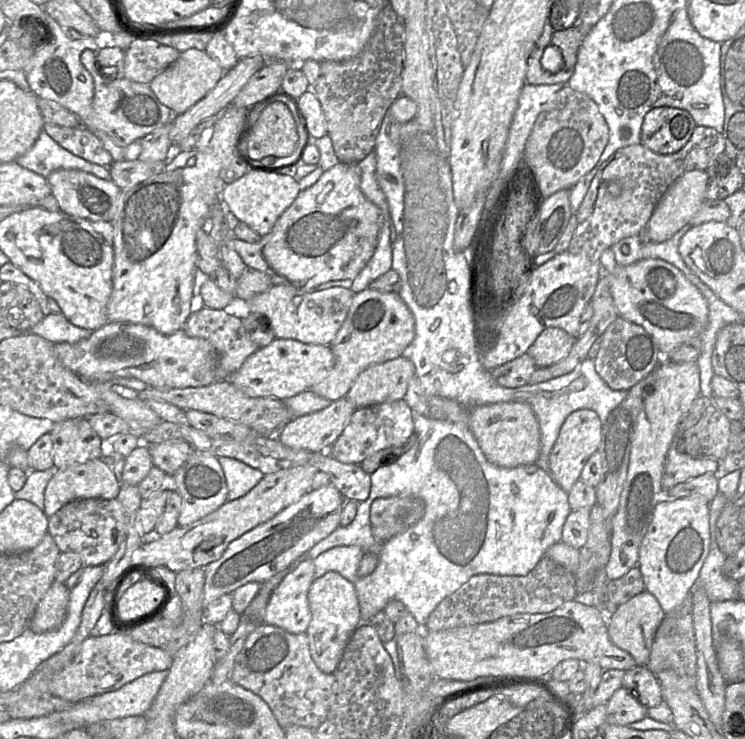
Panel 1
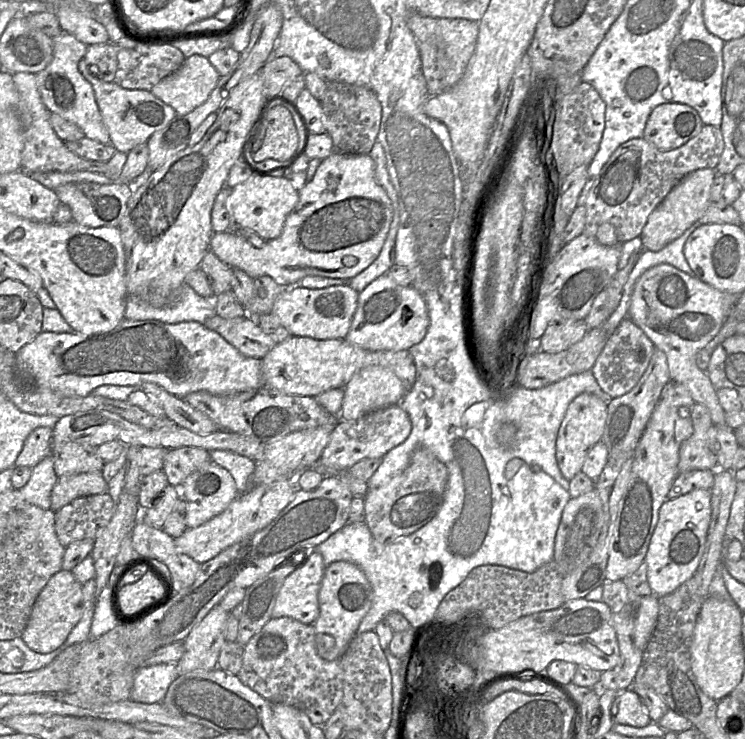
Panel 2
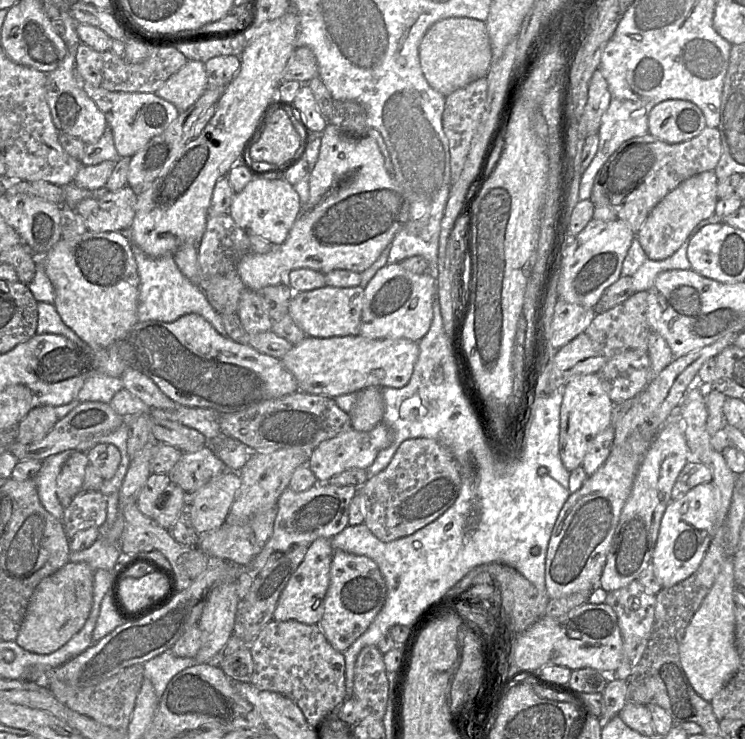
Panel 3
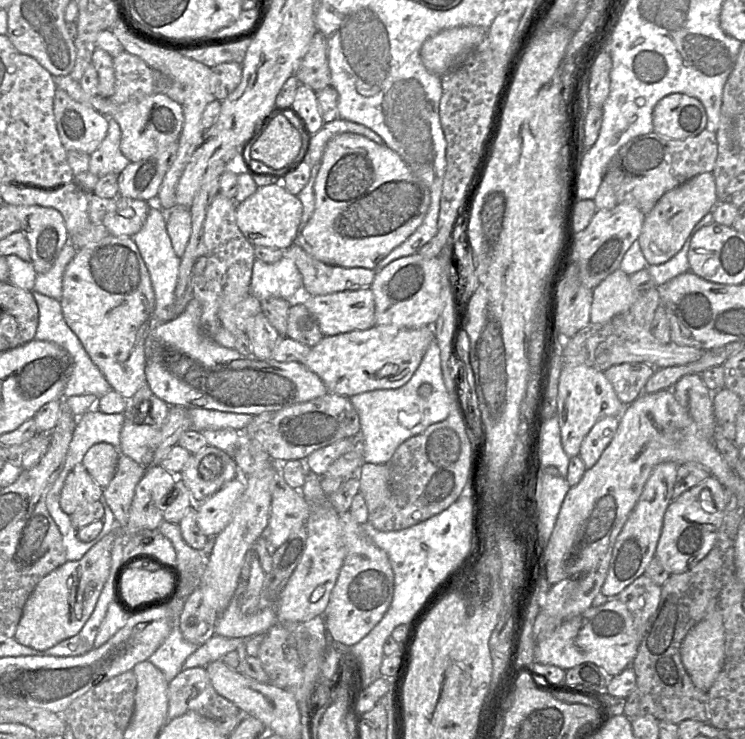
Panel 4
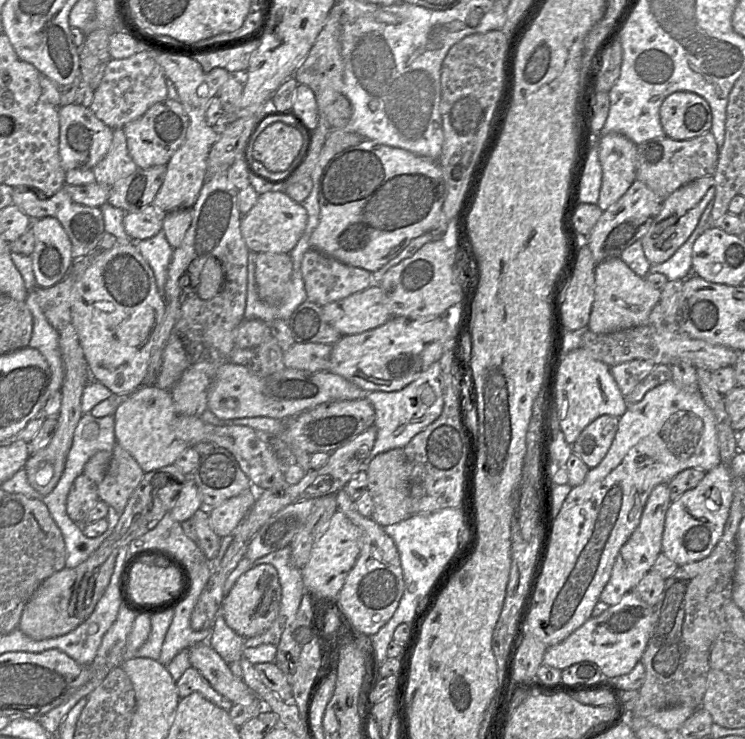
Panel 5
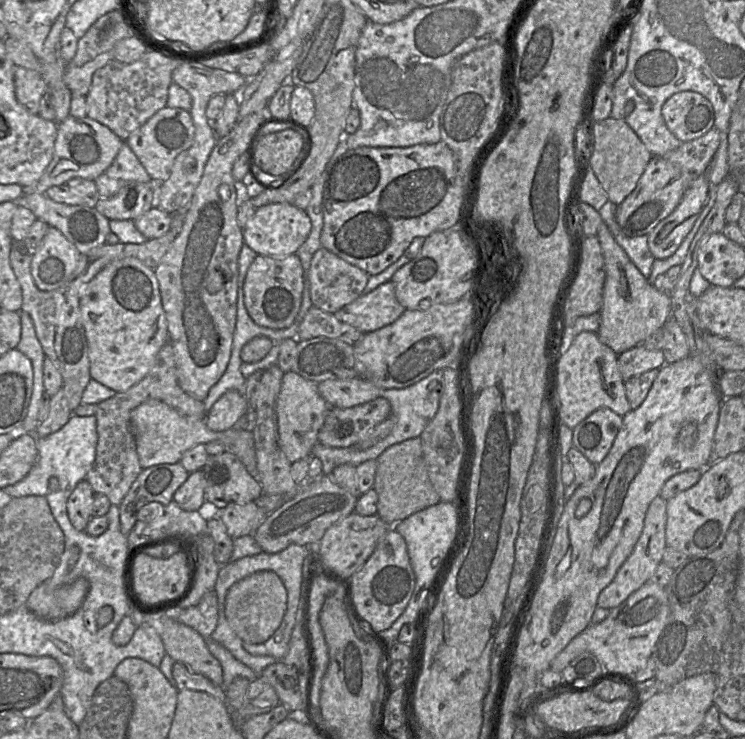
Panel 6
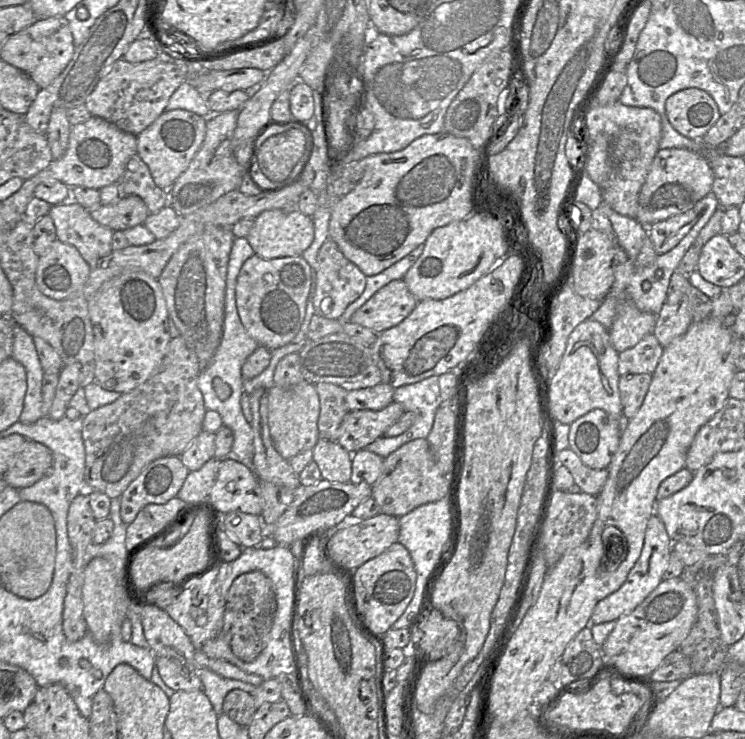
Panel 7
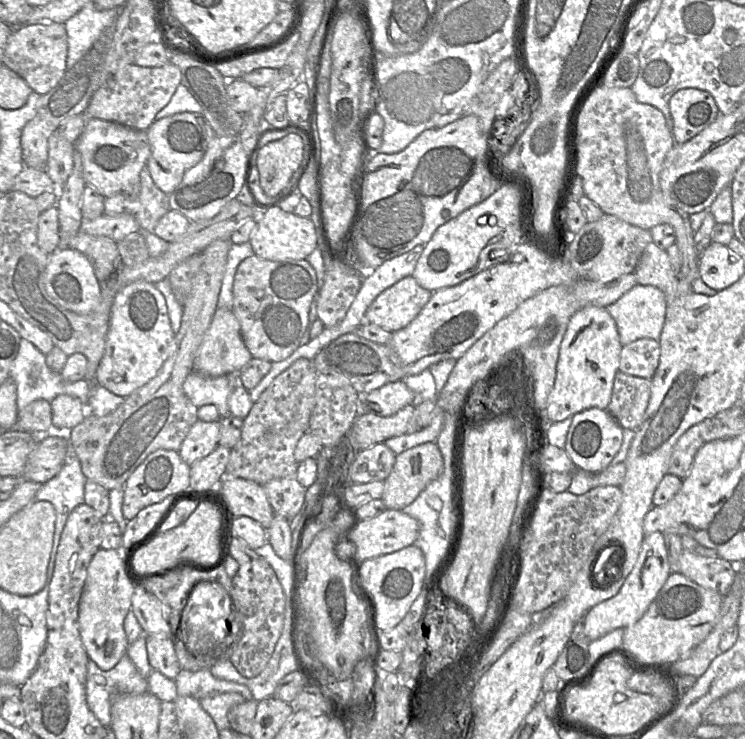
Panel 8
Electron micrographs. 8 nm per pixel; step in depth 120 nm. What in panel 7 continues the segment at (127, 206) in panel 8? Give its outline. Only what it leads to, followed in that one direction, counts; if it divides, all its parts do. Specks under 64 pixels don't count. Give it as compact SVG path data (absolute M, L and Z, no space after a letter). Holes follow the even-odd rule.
M138 154L127 162L125 172L113 184L99 189L101 205L117 202L127 195L137 195L146 204L149 213L157 213L169 203L169 191L159 188L148 166Z

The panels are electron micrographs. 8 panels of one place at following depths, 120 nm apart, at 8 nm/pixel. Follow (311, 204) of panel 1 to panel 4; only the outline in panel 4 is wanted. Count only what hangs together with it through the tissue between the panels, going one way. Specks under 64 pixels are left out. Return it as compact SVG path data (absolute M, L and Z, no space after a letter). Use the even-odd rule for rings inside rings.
M354 133L338 134L327 143L314 182L314 196L314 212L293 244L325 264L371 270L417 230L431 202L427 185L412 173L395 151Z

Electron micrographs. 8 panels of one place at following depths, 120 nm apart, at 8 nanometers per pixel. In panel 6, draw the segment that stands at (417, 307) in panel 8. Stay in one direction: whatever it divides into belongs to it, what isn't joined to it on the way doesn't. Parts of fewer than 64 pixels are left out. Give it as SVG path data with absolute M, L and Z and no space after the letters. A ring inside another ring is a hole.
M388 281L360 295L333 315L365 334L392 324L405 310L396 297L394 284Z

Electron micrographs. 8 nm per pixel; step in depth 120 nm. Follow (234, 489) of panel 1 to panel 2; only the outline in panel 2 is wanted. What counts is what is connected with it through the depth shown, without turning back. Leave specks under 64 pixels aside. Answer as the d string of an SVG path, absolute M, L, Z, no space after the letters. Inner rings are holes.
M210 451L211 460L226 469L235 480L238 494L247 492L252 487L255 462L245 456L224 451Z

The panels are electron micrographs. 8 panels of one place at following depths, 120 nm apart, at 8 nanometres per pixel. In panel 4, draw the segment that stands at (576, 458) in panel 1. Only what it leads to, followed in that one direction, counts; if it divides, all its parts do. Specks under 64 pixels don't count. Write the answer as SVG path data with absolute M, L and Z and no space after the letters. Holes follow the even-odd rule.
M586 365L563 366L559 377L557 416L565 453L570 458L578 456L583 439L596 422L606 416L620 417L625 407L604 372Z

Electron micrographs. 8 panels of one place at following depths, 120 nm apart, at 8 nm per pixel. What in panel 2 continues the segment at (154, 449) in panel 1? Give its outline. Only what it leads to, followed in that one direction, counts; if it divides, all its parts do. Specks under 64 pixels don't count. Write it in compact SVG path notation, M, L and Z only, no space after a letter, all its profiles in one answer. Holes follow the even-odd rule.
M180 447L169 449L163 461L162 471L168 484L180 486L195 471L212 462L210 452L198 447Z

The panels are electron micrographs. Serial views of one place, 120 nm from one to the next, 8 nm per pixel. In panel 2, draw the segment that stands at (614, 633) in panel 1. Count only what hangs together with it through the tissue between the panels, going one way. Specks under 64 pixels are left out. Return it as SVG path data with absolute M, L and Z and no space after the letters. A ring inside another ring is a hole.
M655 595L641 597L635 613L632 640L644 651L655 629L658 618L658 598Z

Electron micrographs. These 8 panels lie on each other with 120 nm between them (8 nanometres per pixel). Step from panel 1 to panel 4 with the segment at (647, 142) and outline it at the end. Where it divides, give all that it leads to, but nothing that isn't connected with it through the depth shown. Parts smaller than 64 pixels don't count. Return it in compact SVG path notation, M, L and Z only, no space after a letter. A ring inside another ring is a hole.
M672 93L658 101L652 120L653 132L668 139L684 140L706 129L707 115L697 98Z

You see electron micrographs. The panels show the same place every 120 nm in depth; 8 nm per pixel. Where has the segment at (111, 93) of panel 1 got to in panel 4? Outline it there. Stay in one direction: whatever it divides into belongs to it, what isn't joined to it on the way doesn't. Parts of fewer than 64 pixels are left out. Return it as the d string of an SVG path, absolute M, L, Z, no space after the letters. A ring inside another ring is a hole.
M70 75L53 77L53 81L57 88L67 92L75 101L92 106L96 111L107 118L113 118L119 124L121 129L120 150L130 162L147 159L163 150L167 145L178 141L180 137L184 124L182 105L163 92L155 92L149 96L117 104L110 97L86 94L80 82L74 81Z

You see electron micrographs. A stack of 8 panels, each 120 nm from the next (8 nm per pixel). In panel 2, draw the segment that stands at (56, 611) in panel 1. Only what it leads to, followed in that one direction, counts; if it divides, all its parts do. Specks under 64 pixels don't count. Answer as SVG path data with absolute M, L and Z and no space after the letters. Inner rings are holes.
M61 569L52 576L37 596L21 636L31 650L47 654L59 648L66 641L83 614L82 587L83 585L76 580L72 571Z

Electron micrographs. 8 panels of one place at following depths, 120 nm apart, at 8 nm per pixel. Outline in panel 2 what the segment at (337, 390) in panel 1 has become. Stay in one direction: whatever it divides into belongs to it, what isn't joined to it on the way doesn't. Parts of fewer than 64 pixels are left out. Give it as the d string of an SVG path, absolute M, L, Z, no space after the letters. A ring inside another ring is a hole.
M387 274L371 282L358 297L358 304L345 340L368 351L409 350L423 340L429 326L426 303L412 286L401 286Z

